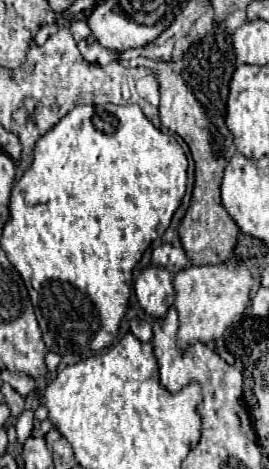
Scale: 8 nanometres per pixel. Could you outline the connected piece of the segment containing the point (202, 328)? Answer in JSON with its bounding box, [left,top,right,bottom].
[175,265,253,349]

